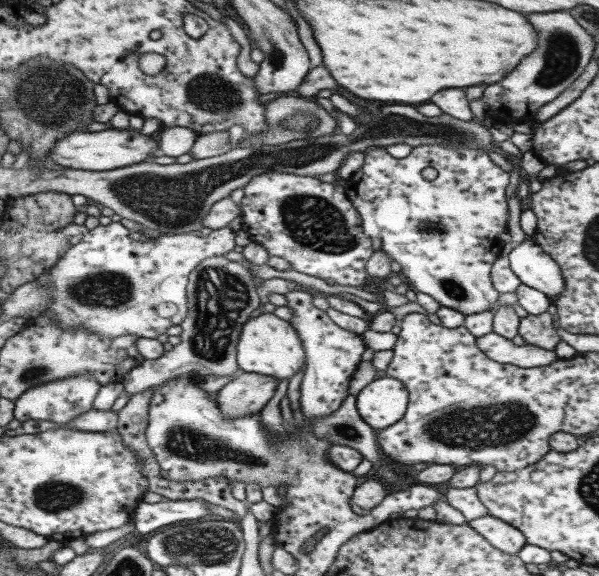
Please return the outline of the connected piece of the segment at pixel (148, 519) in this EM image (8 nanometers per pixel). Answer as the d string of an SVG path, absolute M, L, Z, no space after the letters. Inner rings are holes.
M203 499L162 500L157 503L139 502L133 512L135 534L155 532L167 524L197 520L209 516L211 509Z

